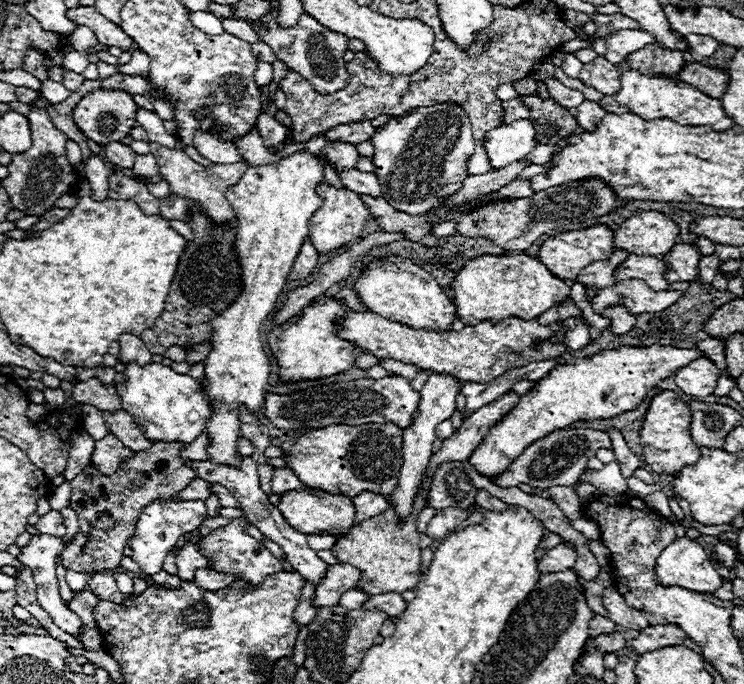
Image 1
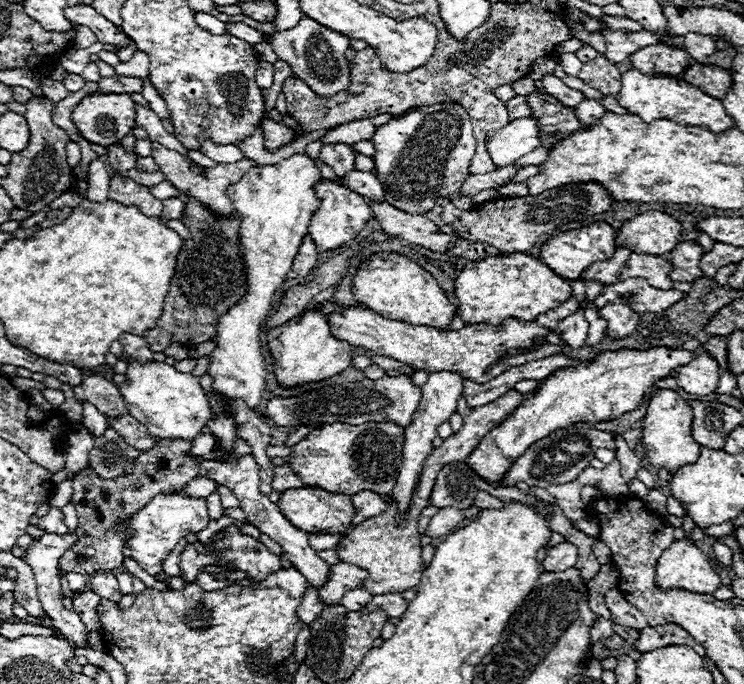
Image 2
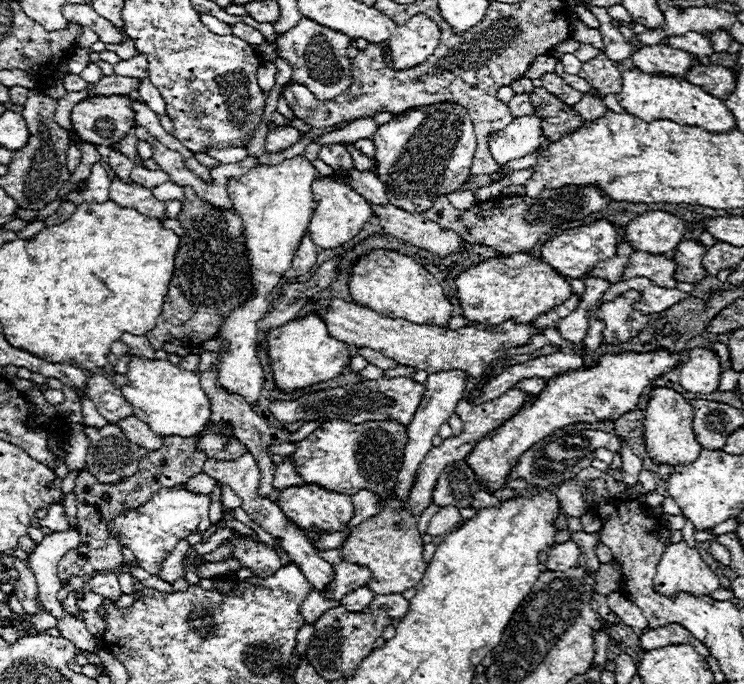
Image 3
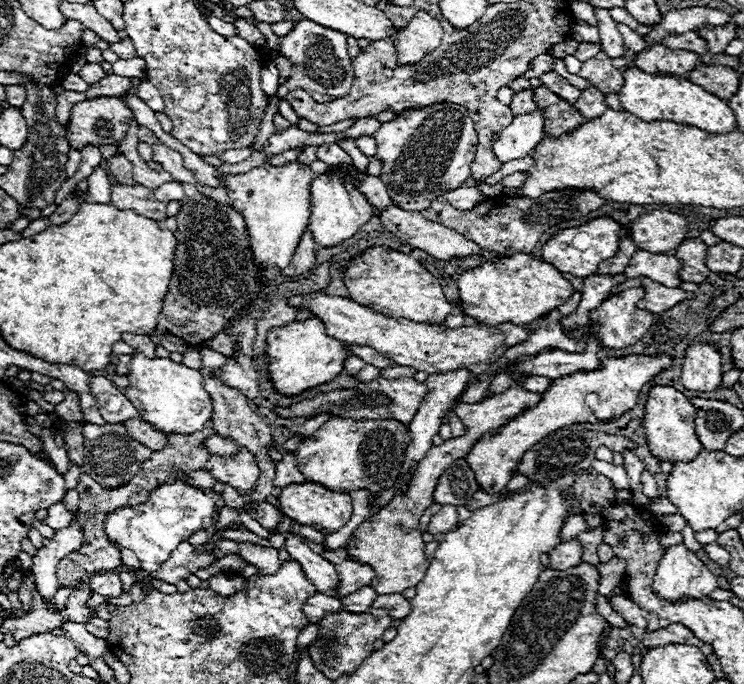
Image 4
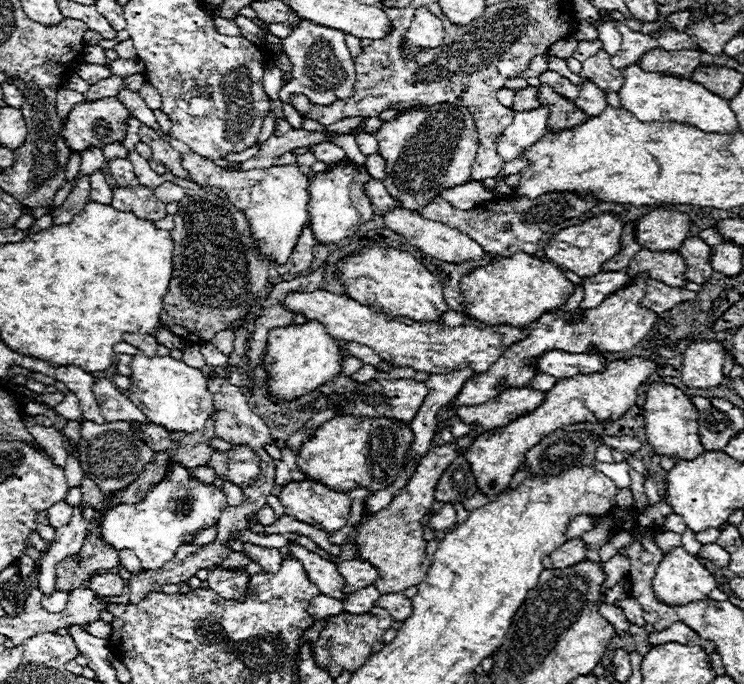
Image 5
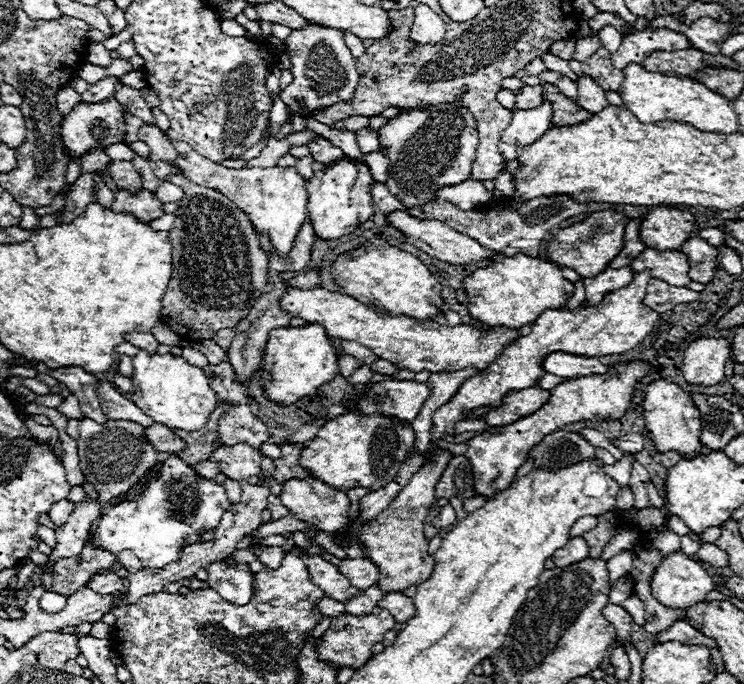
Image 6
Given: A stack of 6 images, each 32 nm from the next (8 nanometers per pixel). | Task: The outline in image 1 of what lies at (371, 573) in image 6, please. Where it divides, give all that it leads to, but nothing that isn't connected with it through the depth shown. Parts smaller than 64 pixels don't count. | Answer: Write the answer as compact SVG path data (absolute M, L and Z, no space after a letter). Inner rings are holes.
M334 564L326 568L324 578L316 586L314 606L336 606L346 590L352 590L360 580L360 570L350 564Z

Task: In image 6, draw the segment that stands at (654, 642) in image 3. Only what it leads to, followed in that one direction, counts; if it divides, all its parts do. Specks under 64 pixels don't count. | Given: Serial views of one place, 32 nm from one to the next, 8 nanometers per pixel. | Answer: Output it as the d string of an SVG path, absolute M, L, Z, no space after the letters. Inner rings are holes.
M684 620L674 622L668 630L656 634L656 642L660 642L660 644L662 644L662 642L670 642L670 640L682 642L682 644L702 644L702 646L706 646L708 650L716 648L716 640L702 636L698 630L694 630L694 628L692 628L688 622L684 622Z

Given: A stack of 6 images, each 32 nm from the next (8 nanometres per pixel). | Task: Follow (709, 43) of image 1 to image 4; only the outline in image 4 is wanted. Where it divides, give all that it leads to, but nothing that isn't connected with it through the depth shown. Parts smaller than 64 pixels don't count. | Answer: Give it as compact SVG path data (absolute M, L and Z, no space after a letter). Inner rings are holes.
M696 32L694 34L678 34L678 36L666 36L662 42L662 46L670 46L676 50L692 50L698 52L700 56L708 54L708 46L706 40L702 40Z

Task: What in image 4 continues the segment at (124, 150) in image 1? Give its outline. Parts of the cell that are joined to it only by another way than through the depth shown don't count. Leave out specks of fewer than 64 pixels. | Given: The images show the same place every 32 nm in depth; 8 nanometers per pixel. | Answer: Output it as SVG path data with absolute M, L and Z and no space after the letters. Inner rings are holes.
M114 154L112 158L108 158L108 168L112 172L112 176L118 180L118 182L126 182L126 184L136 184L132 180L132 162L122 156L122 154Z

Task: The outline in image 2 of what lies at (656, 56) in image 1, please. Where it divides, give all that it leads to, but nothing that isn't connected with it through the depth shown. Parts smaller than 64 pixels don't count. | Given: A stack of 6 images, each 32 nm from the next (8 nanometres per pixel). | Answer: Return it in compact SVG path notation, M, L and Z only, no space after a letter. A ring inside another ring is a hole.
M664 44L644 46L642 50L630 54L630 64L642 74L682 74L682 70L690 64L690 56L684 50L668 48Z

